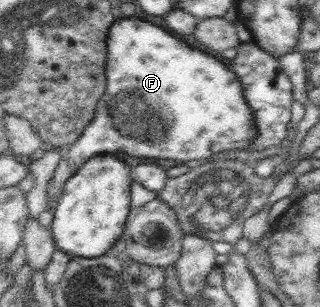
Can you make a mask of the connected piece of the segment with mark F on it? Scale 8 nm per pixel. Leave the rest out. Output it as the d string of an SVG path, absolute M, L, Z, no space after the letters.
M120 17L115 19L110 26L110 32L108 32L108 58L106 58L105 64L105 76L107 79L107 87L105 88L104 95L100 98L96 108L96 115L93 121L87 126L85 131L78 137L78 140L68 147L61 154L61 159L56 168L56 174L54 178L50 180L50 185L47 188L47 209L52 212L57 205L57 200L62 196L64 185L70 180L70 177L84 165L84 163L94 155L100 155L104 153L118 153L120 151L126 152L130 156L136 156L138 158L164 158L168 160L176 160L183 162L182 164L196 164L204 162L205 160L211 160L216 164L222 164L222 162L236 162L236 160L227 160L223 155L217 155L224 150L241 150L248 149L247 146L251 143L251 140L257 135L257 128L255 127L255 120L253 119L254 113L250 109L250 105L246 103L246 97L244 97L244 90L242 83L234 75L234 70L229 64L224 64L221 60L216 60L214 56L206 54L206 52L200 52L196 48L190 48L186 42L174 38L172 34L168 34L164 28L160 30L160 26L154 26L152 22L148 20L140 20L140 18Z

